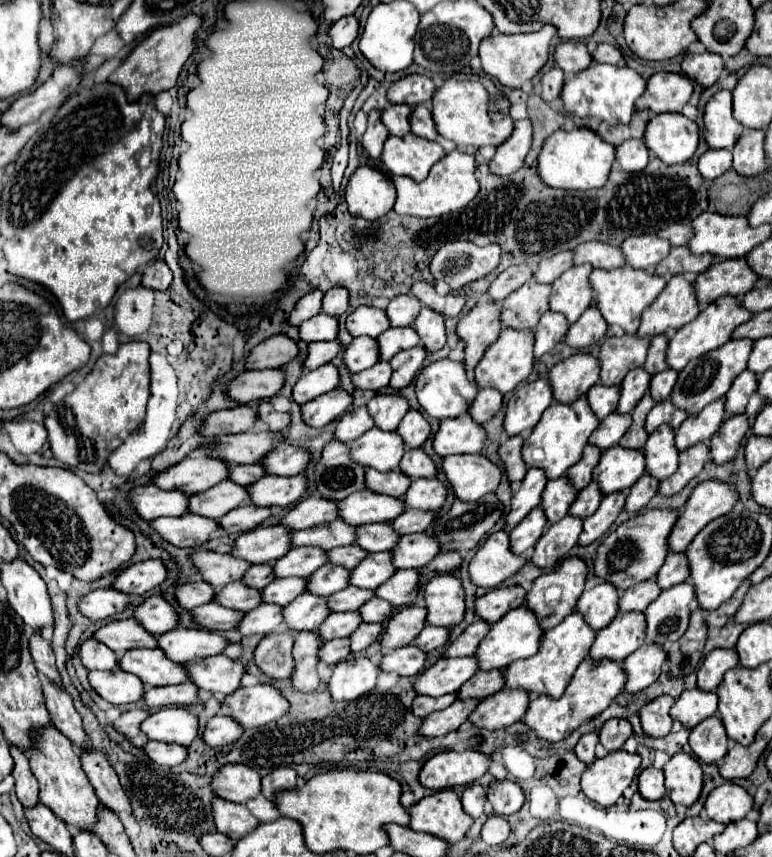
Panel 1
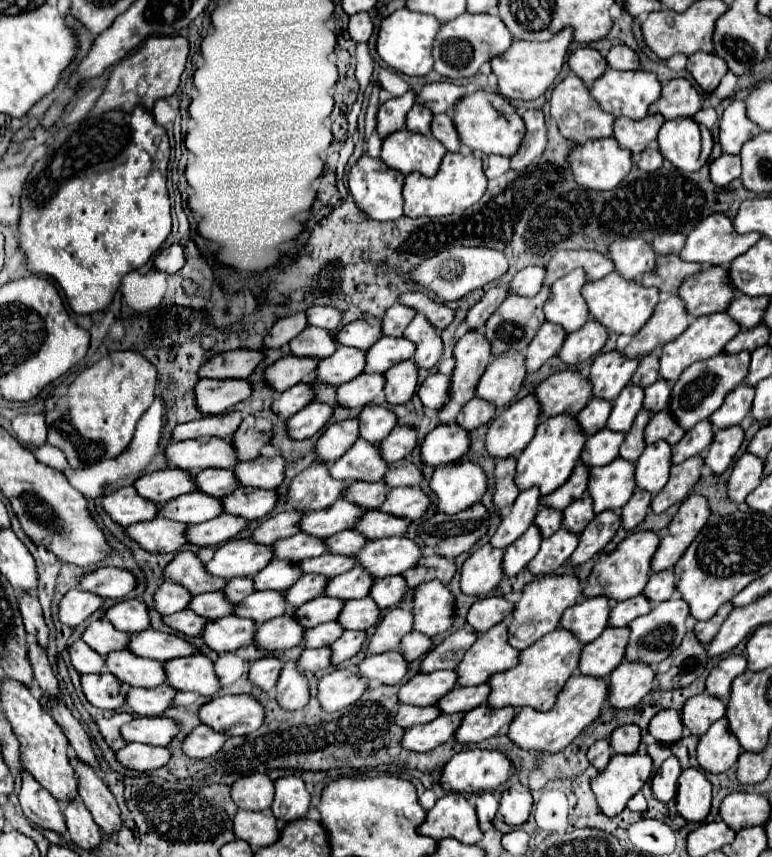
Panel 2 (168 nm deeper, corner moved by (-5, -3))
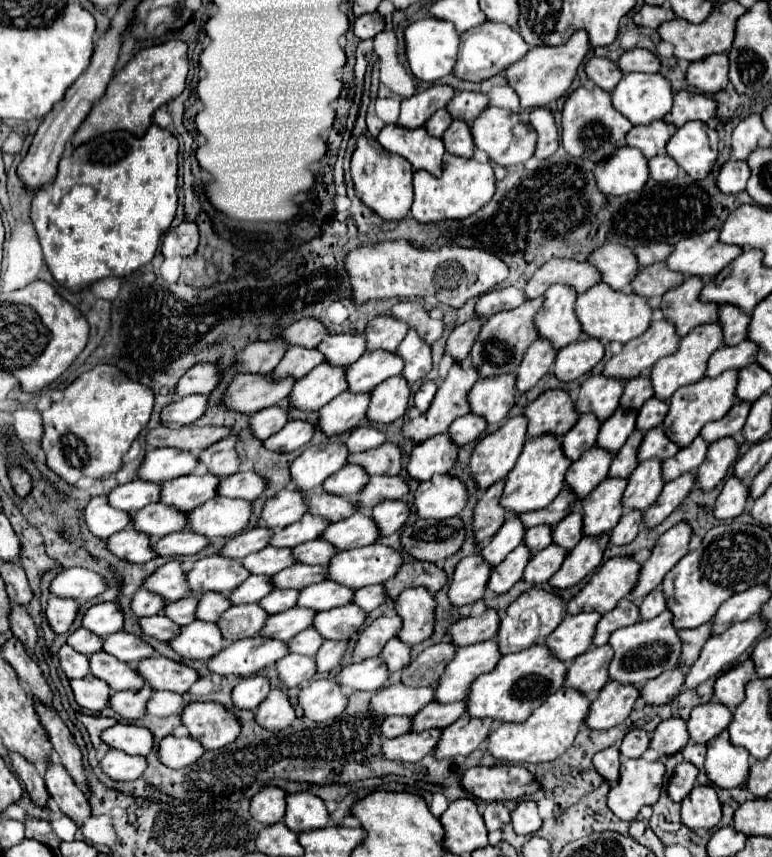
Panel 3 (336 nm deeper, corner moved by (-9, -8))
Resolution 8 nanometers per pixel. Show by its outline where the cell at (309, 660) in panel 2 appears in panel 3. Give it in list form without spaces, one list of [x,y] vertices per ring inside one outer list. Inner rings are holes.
[[[287,654],[275,662],[275,670],[283,688],[293,688],[307,684],[315,674],[315,662],[309,656]]]

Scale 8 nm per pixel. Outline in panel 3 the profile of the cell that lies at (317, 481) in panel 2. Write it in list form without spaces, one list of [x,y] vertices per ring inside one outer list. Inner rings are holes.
[[[283,488],[263,504],[259,522],[263,522],[265,528],[275,530],[297,522],[303,514],[305,514],[303,494],[299,494],[293,488]]]

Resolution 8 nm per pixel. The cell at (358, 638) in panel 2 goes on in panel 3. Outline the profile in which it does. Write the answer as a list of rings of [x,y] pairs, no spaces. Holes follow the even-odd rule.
[[[325,640],[321,644],[321,648],[315,654],[315,662],[317,662],[317,672],[329,672],[333,668],[339,666],[343,652],[347,648],[347,642],[333,642],[333,640]]]

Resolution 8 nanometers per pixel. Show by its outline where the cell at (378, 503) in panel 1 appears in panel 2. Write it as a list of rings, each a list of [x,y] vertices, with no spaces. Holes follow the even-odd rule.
[[[345,499],[335,501],[329,509],[321,509],[317,513],[305,513],[301,519],[301,529],[315,537],[331,537],[333,533],[353,529],[353,521],[365,513],[363,509],[357,509],[357,505],[351,505]]]

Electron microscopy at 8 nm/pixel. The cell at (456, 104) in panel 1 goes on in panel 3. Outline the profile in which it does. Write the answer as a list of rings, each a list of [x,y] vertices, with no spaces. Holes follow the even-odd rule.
[[[489,106],[485,110],[485,114],[481,114],[473,124],[471,124],[471,132],[473,132],[473,140],[475,146],[483,152],[489,154],[489,158],[493,162],[497,162],[499,166],[507,168],[507,166],[517,166],[517,164],[525,164],[533,152],[535,152],[535,142],[537,142],[537,134],[533,130],[531,124],[525,124],[519,114],[507,112],[503,108],[495,108]]]

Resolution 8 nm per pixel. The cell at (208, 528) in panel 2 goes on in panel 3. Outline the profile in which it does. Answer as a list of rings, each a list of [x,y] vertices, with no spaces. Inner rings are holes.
[[[189,530],[173,532],[169,536],[163,536],[161,540],[155,540],[151,544],[153,552],[159,556],[183,556],[183,554],[195,554],[203,550],[211,540],[199,534],[191,534]]]

